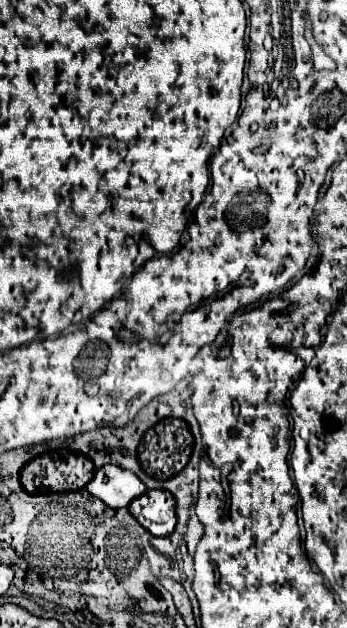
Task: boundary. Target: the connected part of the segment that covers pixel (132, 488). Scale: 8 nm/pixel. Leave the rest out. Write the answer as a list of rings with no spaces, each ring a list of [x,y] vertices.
[[[104,465],[94,473],[94,479],[86,485],[86,489],[102,499],[108,507],[120,509],[130,505],[136,497],[146,493],[146,485],[128,469],[118,465]]]

